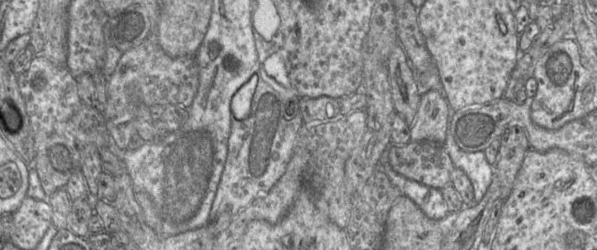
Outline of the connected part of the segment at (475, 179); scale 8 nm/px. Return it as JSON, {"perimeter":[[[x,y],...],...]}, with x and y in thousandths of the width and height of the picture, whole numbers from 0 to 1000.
{"perimeter":[[[750,532],[742,584],[762,668],[774,676],[786,708],[794,764],[792,812],[802,812],[816,768],[829,700],[829,660],[821,660],[811,604],[779,608]]]}

